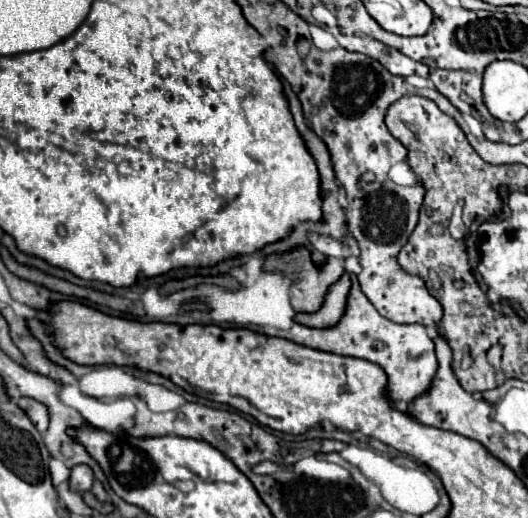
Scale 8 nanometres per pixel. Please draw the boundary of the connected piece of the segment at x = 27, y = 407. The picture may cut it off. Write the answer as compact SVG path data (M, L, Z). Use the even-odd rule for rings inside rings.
M19 398L19 400L17 400L17 406L19 406L21 410L25 410L25 414L31 418L31 422L35 424L35 428L37 428L41 434L47 430L49 414L47 414L47 408L45 408L41 402L37 402L37 400L33 400L33 398Z

